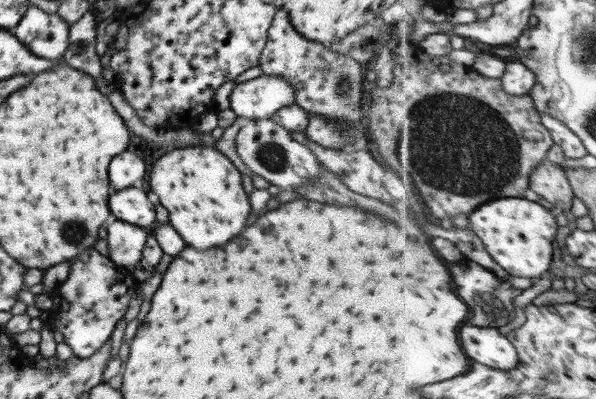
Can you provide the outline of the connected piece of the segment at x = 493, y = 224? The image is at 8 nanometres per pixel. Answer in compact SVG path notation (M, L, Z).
M525 198L498 199L474 211L468 219L469 226L486 243L488 253L510 276L533 279L550 272L558 231L556 217L550 208Z

